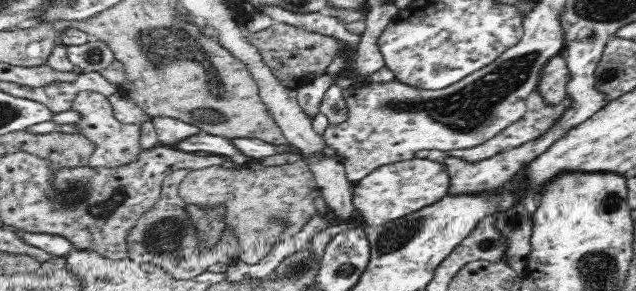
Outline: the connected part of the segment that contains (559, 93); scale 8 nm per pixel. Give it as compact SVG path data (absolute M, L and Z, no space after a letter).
M559 53L548 60L547 65L541 69L536 89L543 94L547 104L555 105L567 96L565 91L569 81L571 81L571 72L567 68L565 54Z

